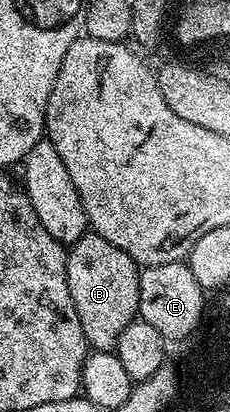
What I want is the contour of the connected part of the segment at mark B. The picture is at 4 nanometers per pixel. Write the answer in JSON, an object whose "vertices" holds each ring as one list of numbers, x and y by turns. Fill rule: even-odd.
{"vertices":[[88,232,70,243,67,250,69,296,73,296,73,308,77,308,77,320,81,320,81,328,92,351,114,351,121,334,129,328,131,322,136,321,139,313,140,271,140,267,128,254,121,252,121,248,109,244,109,240,105,240,100,234]]}

